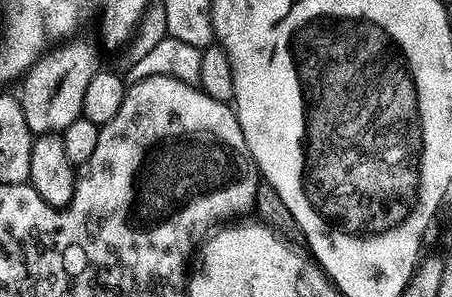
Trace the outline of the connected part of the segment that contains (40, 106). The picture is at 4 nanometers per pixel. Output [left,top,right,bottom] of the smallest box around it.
[19,42,99,136]

